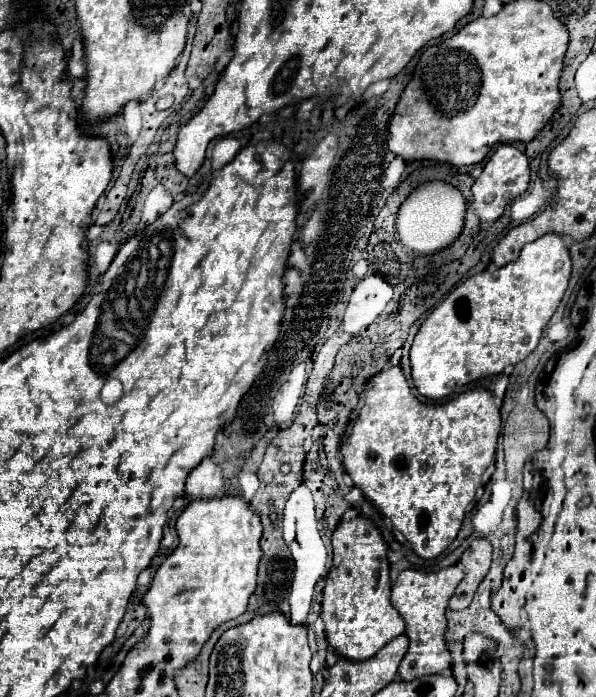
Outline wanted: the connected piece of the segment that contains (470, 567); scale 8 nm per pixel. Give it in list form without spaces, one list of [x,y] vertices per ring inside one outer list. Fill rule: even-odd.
[[[475,538],[471,542],[471,546],[463,552],[461,564],[463,564],[465,578],[457,586],[453,598],[449,600],[451,610],[465,610],[471,604],[473,594],[477,592],[477,588],[479,588],[481,580],[485,578],[485,574],[489,572],[491,552],[493,552],[493,548],[485,538]]]

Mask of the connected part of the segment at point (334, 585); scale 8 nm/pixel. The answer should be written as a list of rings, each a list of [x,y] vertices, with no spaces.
[[[353,518],[349,522],[341,522],[331,536],[333,542],[333,566],[327,574],[325,588],[323,588],[323,602],[321,602],[321,618],[325,622],[325,636],[329,646],[341,656],[353,662],[367,660],[377,654],[389,640],[403,634],[405,622],[399,612],[393,608],[389,594],[391,594],[391,580],[389,580],[389,560],[387,560],[387,546],[375,528],[375,524],[367,518]]]

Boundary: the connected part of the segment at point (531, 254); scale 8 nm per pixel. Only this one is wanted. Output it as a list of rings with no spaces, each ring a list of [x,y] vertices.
[[[547,234],[531,244],[525,244],[519,258],[507,266],[481,272],[459,284],[421,324],[413,344],[411,344],[411,378],[421,396],[429,400],[441,400],[463,386],[479,380],[491,378],[505,370],[509,364],[525,360],[539,344],[541,332],[553,312],[557,310],[571,276],[571,256],[567,244],[557,234]]]

